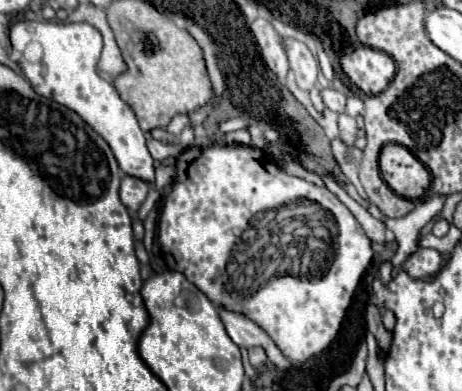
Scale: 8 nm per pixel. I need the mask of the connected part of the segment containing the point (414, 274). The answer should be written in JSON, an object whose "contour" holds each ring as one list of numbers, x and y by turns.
{"contour":[[419,248,403,264,403,268,407,270,407,274,411,278,429,278,429,276,437,274,441,270,441,266,443,266,443,256,431,248]]}

